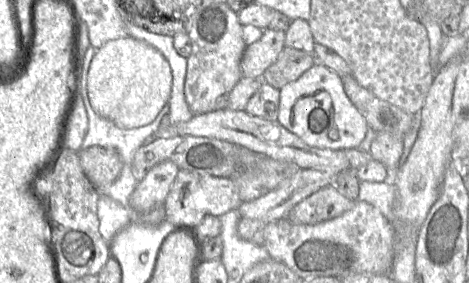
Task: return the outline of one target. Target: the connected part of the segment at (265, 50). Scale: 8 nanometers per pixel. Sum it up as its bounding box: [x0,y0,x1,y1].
[241,29,285,78]

